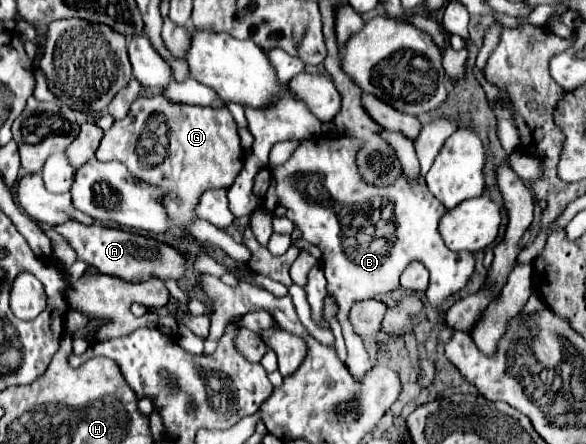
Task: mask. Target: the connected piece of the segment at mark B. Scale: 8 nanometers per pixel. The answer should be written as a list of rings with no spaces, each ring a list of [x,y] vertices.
[[[438,119],[426,125],[414,139],[420,173],[414,183],[402,173],[392,185],[380,187],[364,181],[360,175],[356,155],[362,141],[356,137],[322,137],[300,141],[292,157],[272,169],[272,181],[264,205],[274,215],[292,219],[312,245],[322,251],[322,267],[326,275],[328,297],[336,303],[336,319],[348,347],[346,367],[358,381],[366,377],[374,363],[364,349],[362,339],[352,331],[348,313],[354,301],[368,301],[400,287],[400,275],[408,263],[420,261],[430,275],[426,296],[438,305],[448,295],[460,291],[474,271],[472,253],[452,251],[444,245],[438,233],[438,221],[446,207],[428,191],[424,175],[434,163],[442,143],[456,131],[454,121]]]

